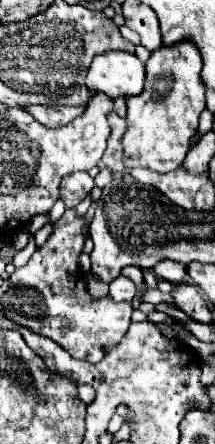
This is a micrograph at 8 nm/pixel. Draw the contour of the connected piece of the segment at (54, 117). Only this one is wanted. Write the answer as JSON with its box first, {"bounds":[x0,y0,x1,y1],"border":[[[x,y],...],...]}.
{"bounds":[25,105,85,129],"border":[[[31,105],[25,107],[27,113],[31,113],[31,117],[35,117],[35,121],[41,121],[41,125],[47,125],[51,129],[63,127],[67,123],[71,123],[73,119],[81,117],[85,107],[59,107],[59,105]]]}

